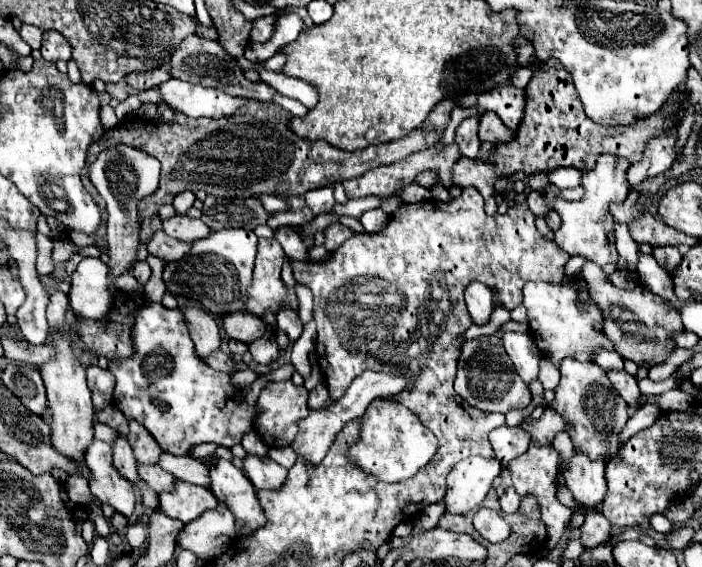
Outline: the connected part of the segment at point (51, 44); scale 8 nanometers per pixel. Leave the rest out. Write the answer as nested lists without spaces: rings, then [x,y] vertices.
[[[46,31],[44,33],[40,53],[46,61],[58,61],[58,59],[68,61],[72,57],[72,49],[70,49],[68,41],[58,31]]]

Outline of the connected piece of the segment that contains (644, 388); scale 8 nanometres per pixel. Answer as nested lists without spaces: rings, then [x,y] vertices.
[[[674,375],[661,382],[653,382],[648,377],[645,379],[638,379],[636,377],[636,379],[641,393],[646,395],[659,395],[680,386],[680,382]]]

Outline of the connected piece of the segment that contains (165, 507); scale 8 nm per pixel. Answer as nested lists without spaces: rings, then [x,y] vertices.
[[[176,481],[174,491],[160,493],[160,509],[172,519],[188,523],[200,517],[204,511],[216,509],[218,499],[212,495],[210,489],[190,485],[184,481]]]

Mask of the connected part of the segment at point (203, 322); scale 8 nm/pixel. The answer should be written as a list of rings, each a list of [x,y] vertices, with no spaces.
[[[182,305],[180,311],[188,325],[188,333],[196,345],[196,353],[200,357],[206,357],[216,351],[220,347],[220,333],[210,313],[204,311],[200,305]]]

